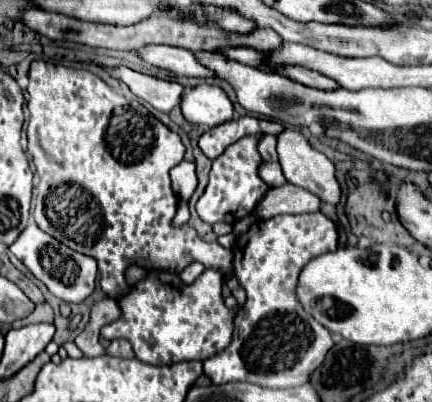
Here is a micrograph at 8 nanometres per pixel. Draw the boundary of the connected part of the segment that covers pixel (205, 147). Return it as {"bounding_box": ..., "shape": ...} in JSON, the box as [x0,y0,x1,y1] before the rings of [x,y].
{"bounding_box":[199,117,285,159],"shape":[[[239,117],[231,119],[223,125],[217,125],[209,129],[207,133],[201,135],[199,147],[201,151],[209,157],[215,159],[219,157],[231,143],[239,141],[245,135],[255,135],[255,133],[269,133],[269,135],[279,135],[285,127],[281,123],[269,121],[269,119],[255,119],[255,117]]]}

